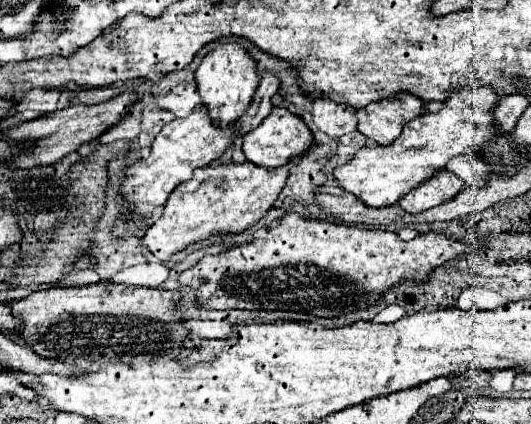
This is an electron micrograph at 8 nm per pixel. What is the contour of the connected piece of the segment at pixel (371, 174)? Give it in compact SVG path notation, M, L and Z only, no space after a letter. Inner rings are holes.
M464 88L452 92L448 100L442 102L440 112L424 112L414 120L406 122L402 134L388 146L364 146L360 148L352 160L334 168L334 178L338 186L370 204L372 208L392 206L404 196L410 188L418 186L426 178L430 178L436 170L446 168L446 162L452 156L462 152L478 152L486 142L492 142L500 132L494 130L492 110L498 96L490 88Z

